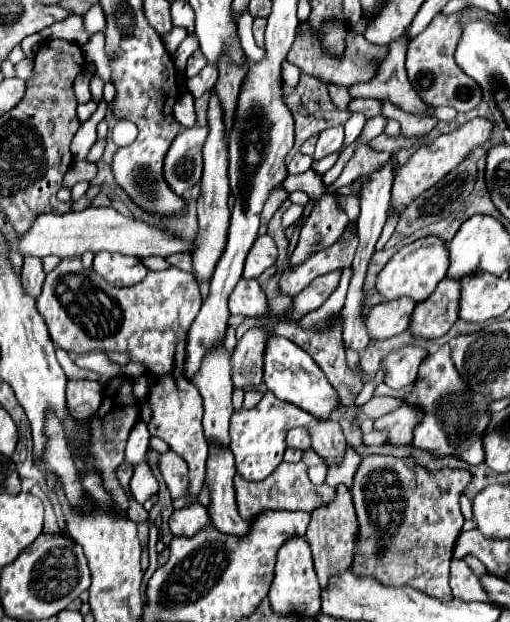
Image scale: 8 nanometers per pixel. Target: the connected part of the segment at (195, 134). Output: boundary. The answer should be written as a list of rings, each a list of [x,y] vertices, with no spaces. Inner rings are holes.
[[[207,126],[183,128],[165,154],[163,178],[177,196],[183,196],[201,180],[203,140],[207,140]]]

